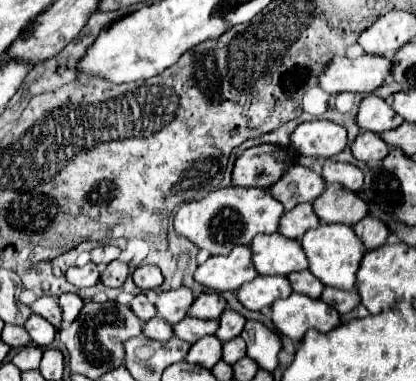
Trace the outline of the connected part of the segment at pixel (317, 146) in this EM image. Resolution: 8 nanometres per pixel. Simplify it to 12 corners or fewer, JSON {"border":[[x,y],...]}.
{"border":[[299,124],[289,146],[299,156],[331,158],[347,146],[343,126]]}

